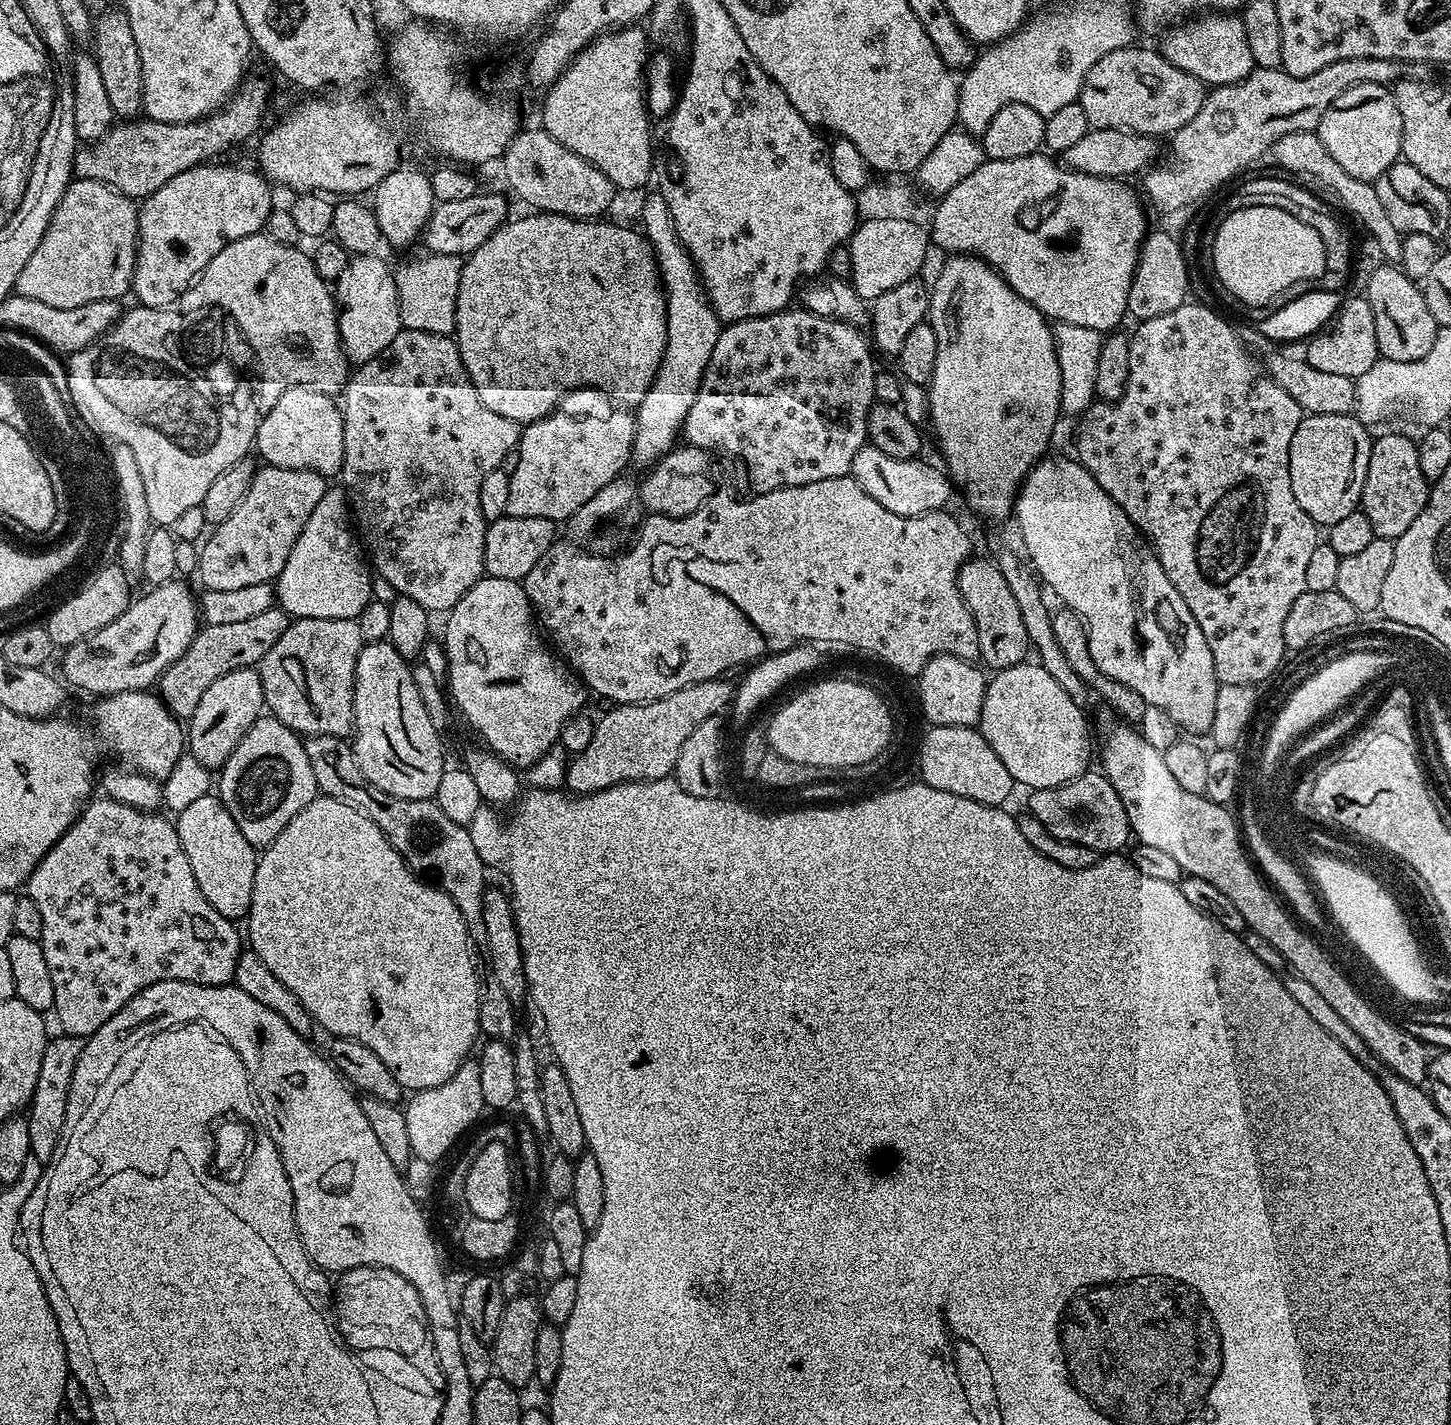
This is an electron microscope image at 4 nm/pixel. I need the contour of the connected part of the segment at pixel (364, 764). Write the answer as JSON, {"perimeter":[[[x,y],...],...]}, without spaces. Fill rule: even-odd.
{"perimeter":[[[387,640],[365,643],[355,666],[354,739],[351,746],[356,753],[356,766],[362,770],[362,774],[366,774],[368,781],[394,798],[433,799],[446,769],[444,744],[440,741],[436,724],[437,721],[428,713],[418,694],[409,661],[404,660]]]}

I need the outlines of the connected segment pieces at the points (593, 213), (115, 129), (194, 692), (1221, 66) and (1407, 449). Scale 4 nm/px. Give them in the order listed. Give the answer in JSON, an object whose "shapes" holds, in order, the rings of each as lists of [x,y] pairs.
{"shapes":[[[[536,126],[529,132],[524,131],[517,131],[516,137],[508,143],[508,149],[504,151],[502,157],[504,176],[512,187],[511,195],[521,196],[532,210],[577,218],[603,217],[600,215],[611,206],[612,199],[618,195],[618,189],[610,182],[610,178],[606,178],[606,174],[602,174],[602,170],[598,170],[598,166],[594,166],[589,160],[574,154],[574,150],[566,150],[566,146],[562,146],[562,142],[555,140],[552,135],[544,131],[543,127]]],[[[248,78],[220,111],[194,122],[171,124],[132,118],[127,122],[113,123],[111,130],[102,138],[77,147],[75,175],[82,180],[102,182],[123,196],[131,196],[137,202],[143,201],[145,196],[154,194],[154,190],[166,186],[174,174],[182,174],[182,170],[215,161],[222,152],[246,143],[252,135],[255,137],[261,131],[260,123],[267,108],[267,82]]],[[[274,606],[265,610],[263,614],[257,614],[255,618],[243,622],[222,626],[204,624],[190,642],[190,646],[186,646],[186,654],[182,654],[178,662],[171,664],[160,675],[160,701],[176,715],[177,720],[187,722],[194,714],[194,706],[198,706],[198,698],[206,694],[206,690],[217,678],[222,678],[222,674],[230,674],[230,670],[256,668],[260,660],[266,658],[266,654],[270,654],[270,646],[274,646],[274,642],[278,642],[278,638],[286,634],[289,623],[288,613],[283,608]]],[[[1200,14],[1177,23],[1158,43],[1158,51],[1178,70],[1194,74],[1205,86],[1240,84],[1256,67],[1246,43],[1243,19],[1236,14]]],[[[1388,432],[1373,439],[1359,511],[1370,518],[1370,526],[1374,526],[1374,534],[1381,540],[1395,542],[1399,536],[1406,534],[1410,522],[1422,514],[1428,501],[1430,482],[1422,474],[1422,466],[1418,466],[1416,445],[1415,439],[1411,440],[1400,432]]]]}

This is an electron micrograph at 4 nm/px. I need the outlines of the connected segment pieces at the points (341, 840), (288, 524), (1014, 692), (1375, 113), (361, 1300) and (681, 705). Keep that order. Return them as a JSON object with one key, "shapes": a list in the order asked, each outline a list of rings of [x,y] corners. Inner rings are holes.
{"shapes":[[[[320,794],[316,799],[308,803],[303,810],[296,815],[270,842],[267,848],[259,853],[254,874],[254,894],[250,898],[250,910],[246,917],[246,940],[250,943],[251,951],[266,962],[267,968],[276,975],[280,981],[298,997],[298,1002],[306,1006],[306,1010],[312,1015],[313,1021],[320,1024],[331,1035],[345,1040],[357,1040],[362,1042],[378,1058],[382,1058],[386,1070],[394,1074],[394,1078],[400,1083],[401,1089],[421,1092],[434,1086],[442,1086],[450,1078],[454,1078],[454,1070],[462,1066],[469,1059],[472,1047],[475,1049],[476,1036],[481,1035],[478,1026],[478,978],[476,977],[477,965],[472,964],[473,949],[468,942],[466,922],[454,906],[452,899],[447,896],[435,883],[421,878],[409,868],[394,846],[378,830],[374,821],[359,812],[353,804],[347,804],[341,800],[335,800],[329,796]]],[[[257,467],[250,490],[246,490],[246,498],[238,502],[234,514],[230,514],[226,522],[215,525],[207,533],[204,548],[202,544],[199,549],[198,577],[204,583],[203,587],[207,590],[238,590],[241,586],[275,581],[306,526],[306,518],[310,518],[314,506],[318,506],[322,499],[325,487],[325,477],[317,472]]],[[[1023,662],[1010,669],[997,671],[988,680],[978,731],[984,735],[986,742],[990,742],[990,746],[994,746],[994,754],[1002,758],[1006,770],[1010,770],[1017,785],[1025,784],[1028,790],[1053,788],[1089,771],[1088,759],[1094,756],[1094,740],[1088,737],[1088,720],[1084,712],[1085,709],[1076,705],[1073,698],[1066,694],[1050,674],[1046,674],[1039,663]]],[[[1359,84],[1350,86],[1322,114],[1320,124],[1315,131],[1322,138],[1322,146],[1330,150],[1331,156],[1354,178],[1376,181],[1392,164],[1402,156],[1402,114],[1398,114],[1398,102],[1392,97],[1392,88],[1382,84]]],[[[358,1266],[354,1270],[346,1270],[339,1273],[338,1280],[344,1287],[336,1288],[334,1292],[334,1324],[338,1329],[339,1339],[353,1353],[360,1348],[384,1348],[386,1352],[394,1352],[408,1366],[412,1366],[437,1394],[443,1393],[444,1375],[440,1369],[438,1355],[436,1356],[436,1344],[432,1341],[432,1328],[428,1325],[431,1324],[430,1317],[422,1310],[417,1311],[417,1316],[412,1316],[410,1282],[406,1282],[400,1272],[378,1266]],[[348,1308],[353,1308],[356,1312],[368,1312],[371,1308],[377,1308],[380,1312],[368,1312],[365,1316],[352,1317]]],[[[717,678],[715,680],[707,680],[706,682],[698,682],[686,686],[682,690],[674,690],[674,694],[664,696],[660,700],[651,700],[648,704],[617,704],[609,707],[609,712],[604,717],[599,717],[594,726],[594,738],[590,738],[590,742],[586,745],[586,750],[575,753],[568,760],[568,779],[566,781],[566,788],[572,794],[587,794],[589,792],[600,792],[604,788],[609,788],[615,784],[628,784],[632,780],[667,780],[675,773],[676,763],[678,762],[678,754],[682,754],[682,742],[686,742],[686,738],[690,738],[690,734],[694,734],[694,730],[698,730],[698,726],[702,726],[702,722],[719,717],[720,711],[727,709],[731,705],[732,697],[734,695],[733,685],[727,684],[727,679]]]]}

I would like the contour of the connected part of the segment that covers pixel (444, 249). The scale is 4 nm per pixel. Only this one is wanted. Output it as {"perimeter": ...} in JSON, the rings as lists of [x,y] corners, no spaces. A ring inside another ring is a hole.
{"perimeter":[[[480,190],[470,198],[436,204],[422,233],[422,244],[428,247],[425,249],[433,256],[466,258],[474,250],[478,250],[478,246],[482,246],[482,242],[486,242],[486,238],[493,236],[509,219],[509,197],[505,196],[500,192]]]}

